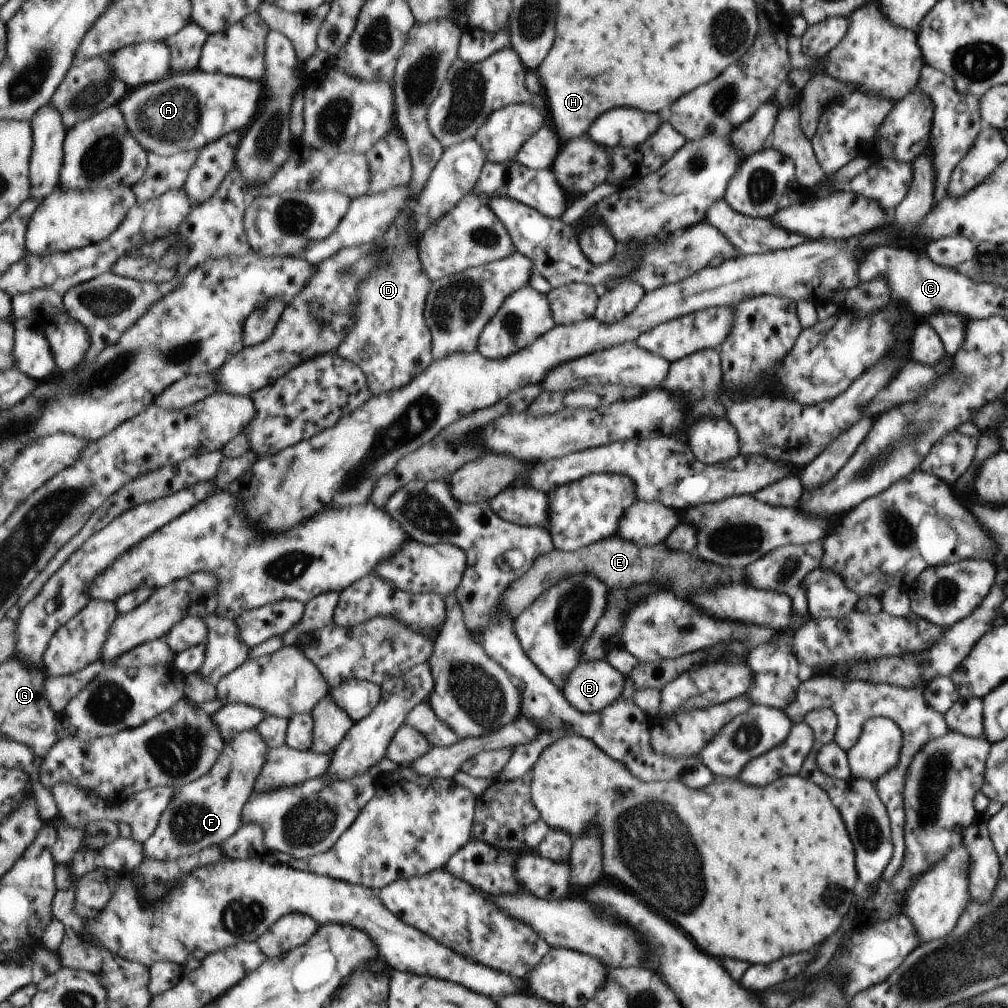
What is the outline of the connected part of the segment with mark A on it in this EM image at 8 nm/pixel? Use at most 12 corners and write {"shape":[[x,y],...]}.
{"shape":[[201,68],[118,107],[150,153],[192,152],[247,128],[262,81]]}

